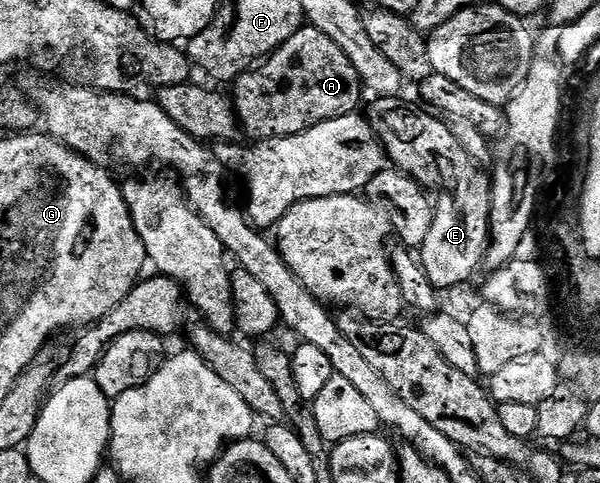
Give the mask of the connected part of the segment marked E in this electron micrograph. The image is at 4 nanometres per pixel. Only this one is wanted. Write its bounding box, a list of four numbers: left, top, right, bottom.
[369,97,492,291]

